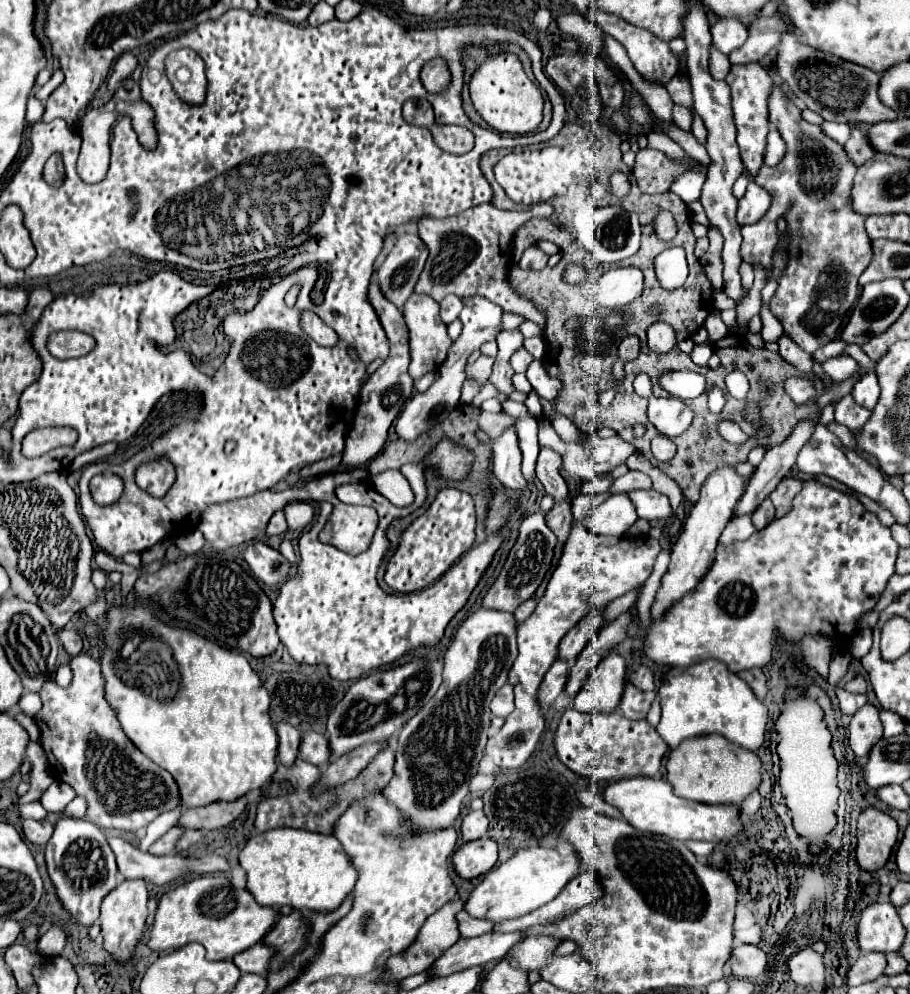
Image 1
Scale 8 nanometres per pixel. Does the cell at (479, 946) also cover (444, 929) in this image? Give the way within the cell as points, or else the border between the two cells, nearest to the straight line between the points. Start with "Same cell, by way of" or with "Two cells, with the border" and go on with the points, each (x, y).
Two cells, with the border (433, 968), (433, 964), (450, 947), (456, 945), (463, 938)

